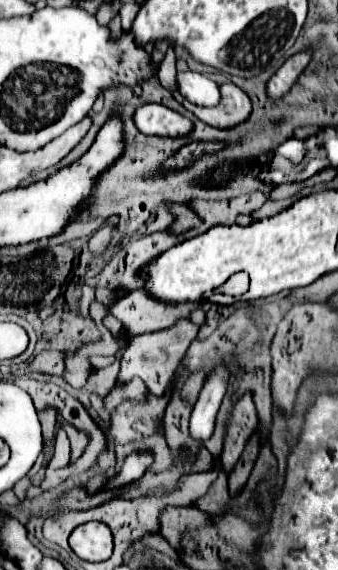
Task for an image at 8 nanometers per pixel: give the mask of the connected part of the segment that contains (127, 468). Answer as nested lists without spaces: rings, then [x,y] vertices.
[[[148,453],[130,455],[130,457],[126,459],[126,463],[124,463],[124,467],[122,467],[122,471],[120,471],[120,475],[118,475],[112,483],[114,483],[114,485],[122,485],[122,483],[130,483],[130,481],[138,479],[150,463],[152,463],[152,457],[150,457]]]

